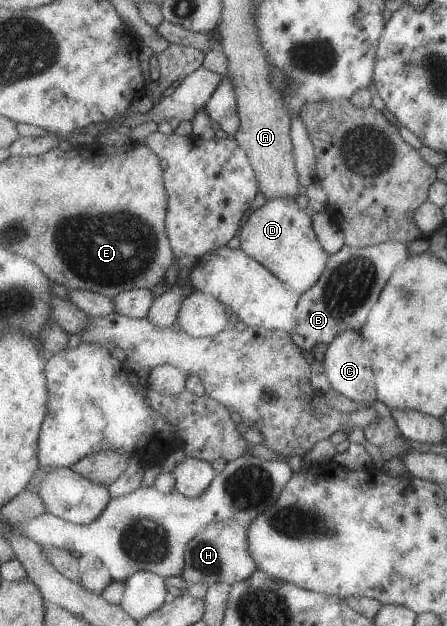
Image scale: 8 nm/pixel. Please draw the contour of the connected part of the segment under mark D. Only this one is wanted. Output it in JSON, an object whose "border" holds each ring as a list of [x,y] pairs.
{"border":[[[272,198],[256,209],[241,228],[240,247],[264,264],[280,280],[303,295],[320,280],[330,253],[320,244],[310,209],[300,208],[293,198]]]}

